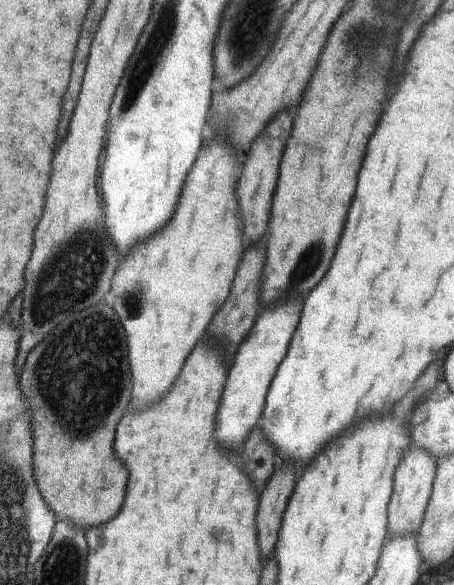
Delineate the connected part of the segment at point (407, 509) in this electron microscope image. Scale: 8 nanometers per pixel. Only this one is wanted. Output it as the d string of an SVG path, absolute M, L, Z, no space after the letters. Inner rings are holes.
M413 442L404 452L401 463L394 471L393 495L390 497L390 502L388 503L387 539L397 535L415 536L418 533L431 495L436 467L437 462L432 456L428 452L423 451L423 448L415 446Z

